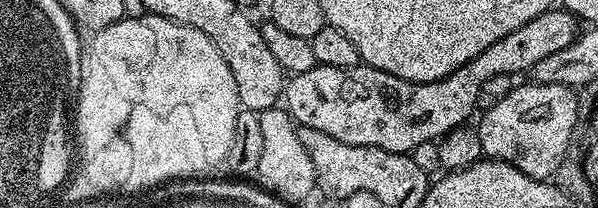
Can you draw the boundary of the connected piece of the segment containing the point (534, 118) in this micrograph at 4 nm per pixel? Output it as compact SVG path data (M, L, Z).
M534 81L516 85L509 94L501 97L497 105L482 112L483 120L477 123L481 149L489 159L500 159L534 179L550 180L561 161L567 156L570 141L580 126L578 97L565 85L545 85Z

